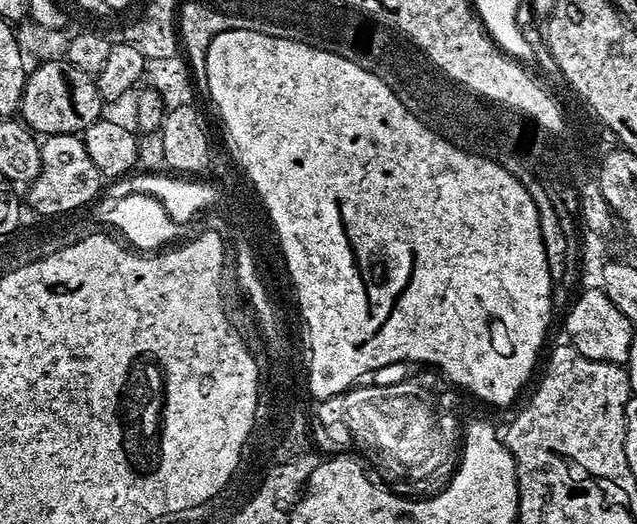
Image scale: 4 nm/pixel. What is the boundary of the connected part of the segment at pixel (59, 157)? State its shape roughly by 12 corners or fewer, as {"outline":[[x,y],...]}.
{"outline":[[78,135],[41,140],[28,187],[40,214],[66,217],[104,187]]}

